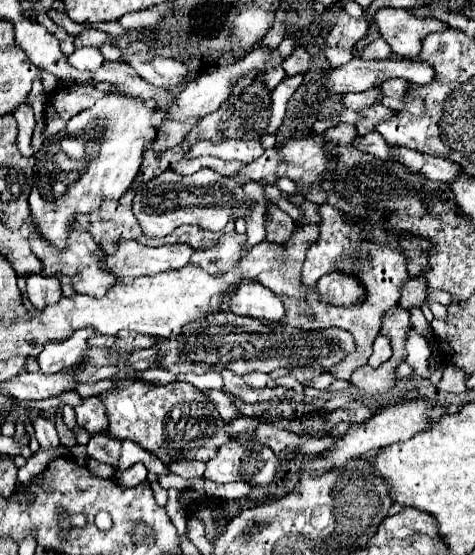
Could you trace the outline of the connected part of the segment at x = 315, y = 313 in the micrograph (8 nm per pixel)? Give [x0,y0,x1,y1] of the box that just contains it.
[273,204,409,380]

